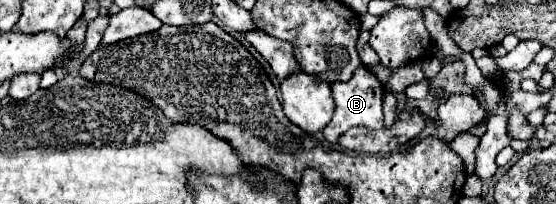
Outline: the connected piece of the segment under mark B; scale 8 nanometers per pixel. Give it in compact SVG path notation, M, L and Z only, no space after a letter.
M359 66L351 80L347 82L333 82L331 84L333 90L333 98L335 98L335 114L331 118L331 122L323 128L323 136L327 142L335 144L339 142L339 138L353 126L365 126L371 130L377 130L383 126L383 84L381 80L367 68L367 66Z

